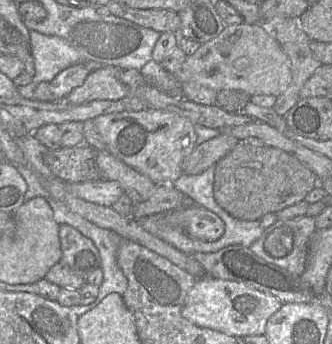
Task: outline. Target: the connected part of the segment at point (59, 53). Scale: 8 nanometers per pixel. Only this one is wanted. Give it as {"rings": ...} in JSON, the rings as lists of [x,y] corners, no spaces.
{"rings":[[[36,30],[29,31],[29,36],[31,52],[34,59],[35,75],[29,85],[23,87],[19,86],[17,90],[21,97],[33,100],[37,85],[42,82],[52,81],[64,69],[84,61],[77,50],[58,36],[44,35]]]}

